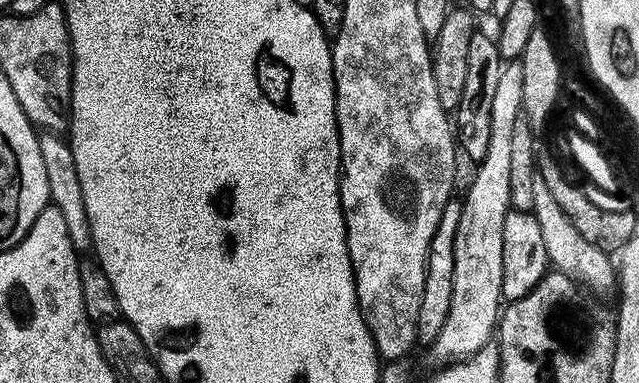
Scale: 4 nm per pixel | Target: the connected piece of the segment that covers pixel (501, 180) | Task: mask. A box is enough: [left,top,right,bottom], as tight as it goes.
[430,61,524,365]

